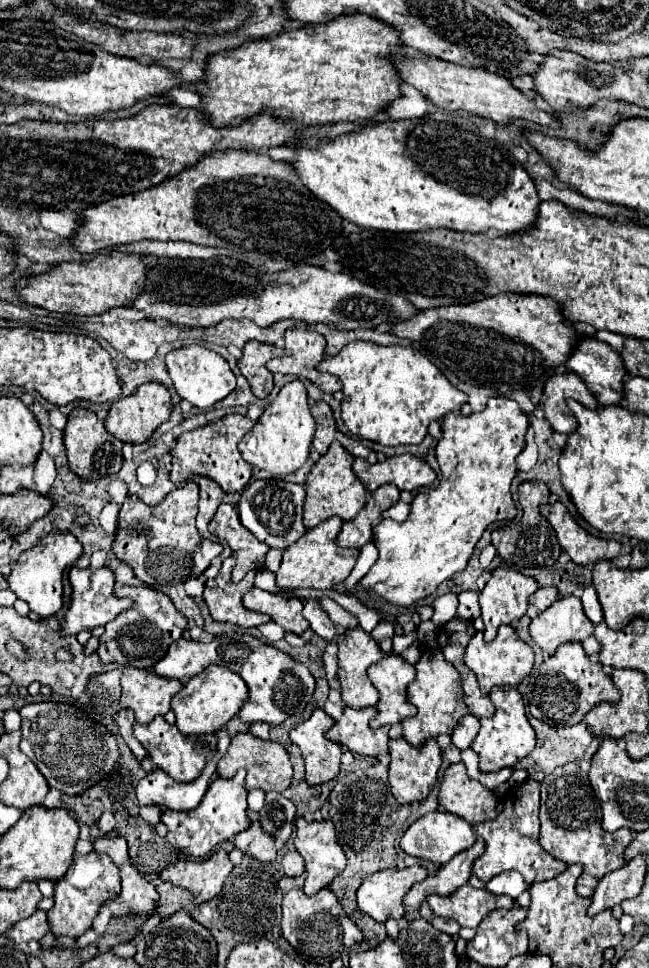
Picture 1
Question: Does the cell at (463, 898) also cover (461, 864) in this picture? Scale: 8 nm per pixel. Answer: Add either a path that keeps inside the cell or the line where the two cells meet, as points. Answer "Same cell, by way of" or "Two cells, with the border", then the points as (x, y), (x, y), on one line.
Two cells, with the border (426, 901), (427, 896), (430, 896), (431, 894), (449, 895), (451, 894), (451, 892), (456, 892), (457, 888), (460, 888), (461, 886), (468, 884)

